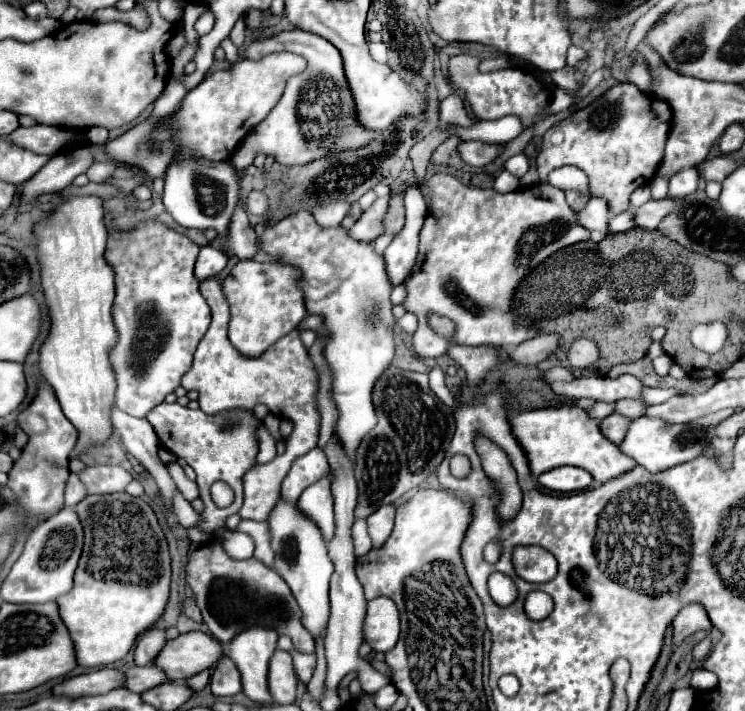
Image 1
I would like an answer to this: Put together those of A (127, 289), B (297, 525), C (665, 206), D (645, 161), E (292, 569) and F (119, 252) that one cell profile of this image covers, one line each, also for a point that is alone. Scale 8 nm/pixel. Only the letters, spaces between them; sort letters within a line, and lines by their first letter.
A F
B E
C
D

